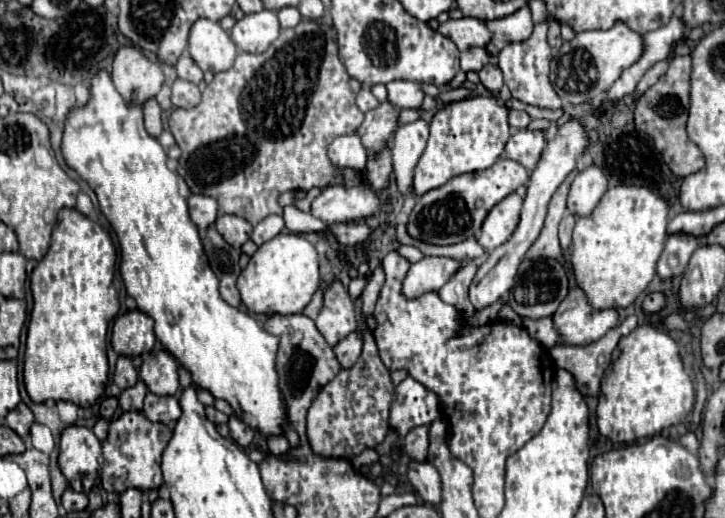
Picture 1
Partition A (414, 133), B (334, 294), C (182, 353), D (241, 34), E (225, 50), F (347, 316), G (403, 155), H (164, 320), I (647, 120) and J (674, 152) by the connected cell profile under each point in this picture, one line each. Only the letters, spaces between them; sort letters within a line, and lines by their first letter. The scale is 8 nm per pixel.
A G
B F
C H
D
E
I J

